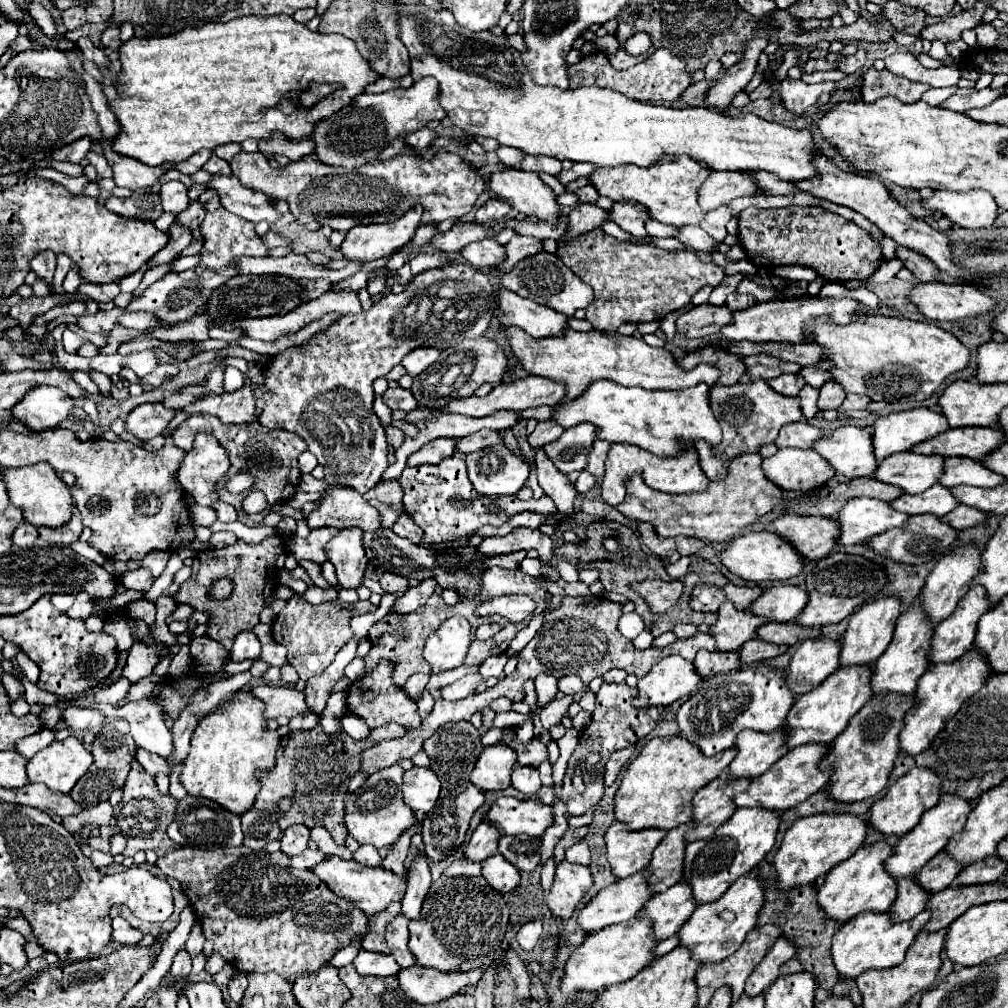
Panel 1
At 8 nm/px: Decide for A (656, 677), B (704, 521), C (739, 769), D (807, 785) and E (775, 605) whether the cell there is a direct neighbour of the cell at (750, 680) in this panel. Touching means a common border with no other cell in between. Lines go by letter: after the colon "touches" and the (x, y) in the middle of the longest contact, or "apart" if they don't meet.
A: touches (697, 688)
B: apart
C: touches (756, 730)
D: apart
E: apart

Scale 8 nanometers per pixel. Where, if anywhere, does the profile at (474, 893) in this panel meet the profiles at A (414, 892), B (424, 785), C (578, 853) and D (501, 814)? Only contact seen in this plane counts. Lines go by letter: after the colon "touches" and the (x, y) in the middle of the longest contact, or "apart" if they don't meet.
A: touches (422, 905)
B: apart
C: apart
D: apart

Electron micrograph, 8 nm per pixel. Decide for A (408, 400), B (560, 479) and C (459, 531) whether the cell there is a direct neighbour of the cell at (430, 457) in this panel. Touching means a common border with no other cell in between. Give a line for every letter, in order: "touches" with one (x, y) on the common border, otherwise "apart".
A: apart
B: apart
C: touches (431, 464)

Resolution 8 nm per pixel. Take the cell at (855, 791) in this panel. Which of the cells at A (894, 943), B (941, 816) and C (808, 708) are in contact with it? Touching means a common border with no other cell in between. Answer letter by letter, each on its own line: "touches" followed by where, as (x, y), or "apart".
A: apart
B: apart
C: touches (851, 718)

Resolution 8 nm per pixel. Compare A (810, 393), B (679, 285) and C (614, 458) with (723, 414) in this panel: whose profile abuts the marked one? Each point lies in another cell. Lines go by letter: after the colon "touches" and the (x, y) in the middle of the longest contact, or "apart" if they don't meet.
A: touches (800, 408)
B: apart
C: touches (699, 463)

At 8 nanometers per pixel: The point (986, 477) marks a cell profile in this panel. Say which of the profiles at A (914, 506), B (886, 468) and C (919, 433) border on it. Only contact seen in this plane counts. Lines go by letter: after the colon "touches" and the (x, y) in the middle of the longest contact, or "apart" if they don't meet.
A: touches (942, 485)
B: touches (941, 469)
C: apart

